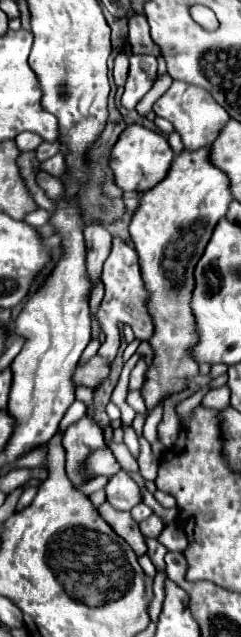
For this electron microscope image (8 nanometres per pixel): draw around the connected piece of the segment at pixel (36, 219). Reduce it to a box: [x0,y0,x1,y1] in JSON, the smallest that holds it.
[25,209,50,228]

